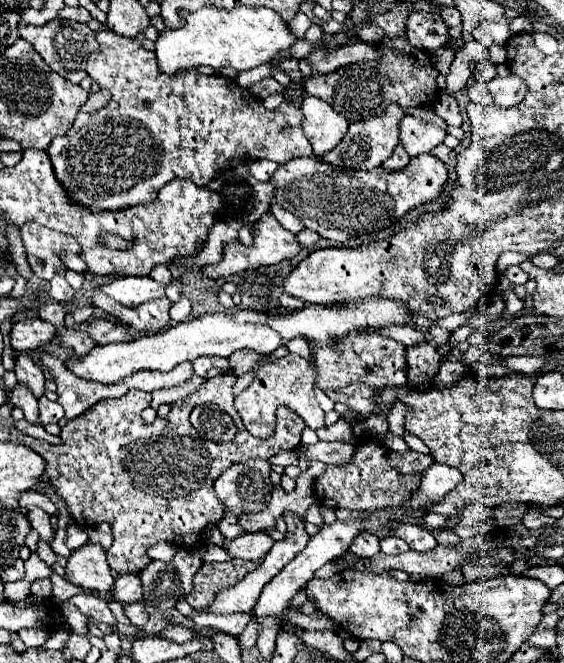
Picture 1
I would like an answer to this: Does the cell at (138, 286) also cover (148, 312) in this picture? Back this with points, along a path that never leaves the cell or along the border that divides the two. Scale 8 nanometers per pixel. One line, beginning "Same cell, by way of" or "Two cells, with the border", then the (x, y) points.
Two cells, with the border (98, 290), (115, 299), (121, 305), (132, 308), (140, 307), (143, 303), (166, 296)

